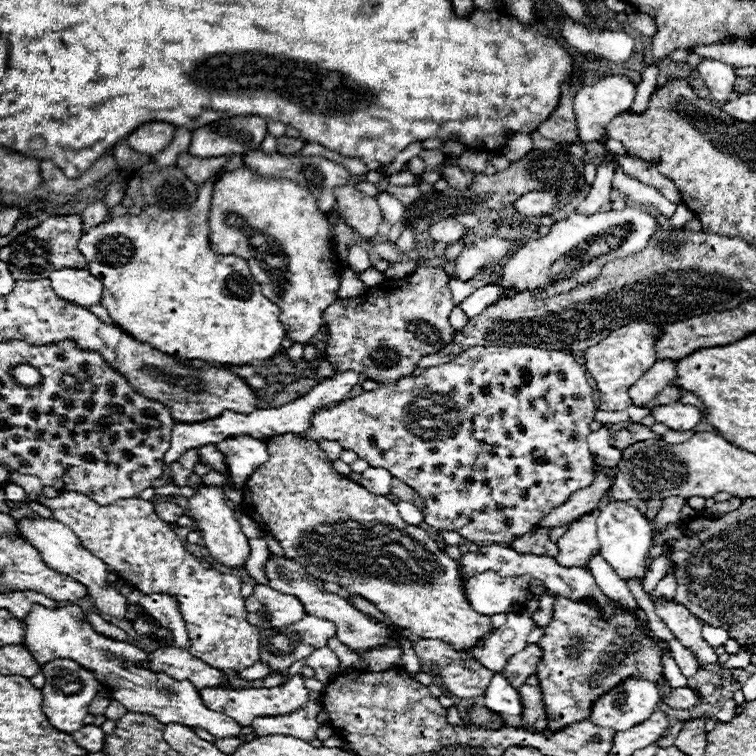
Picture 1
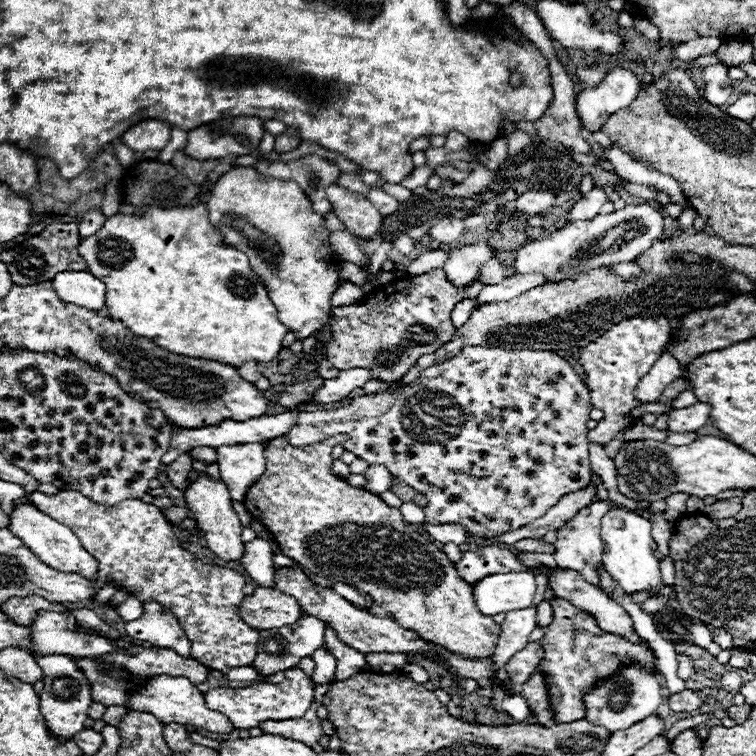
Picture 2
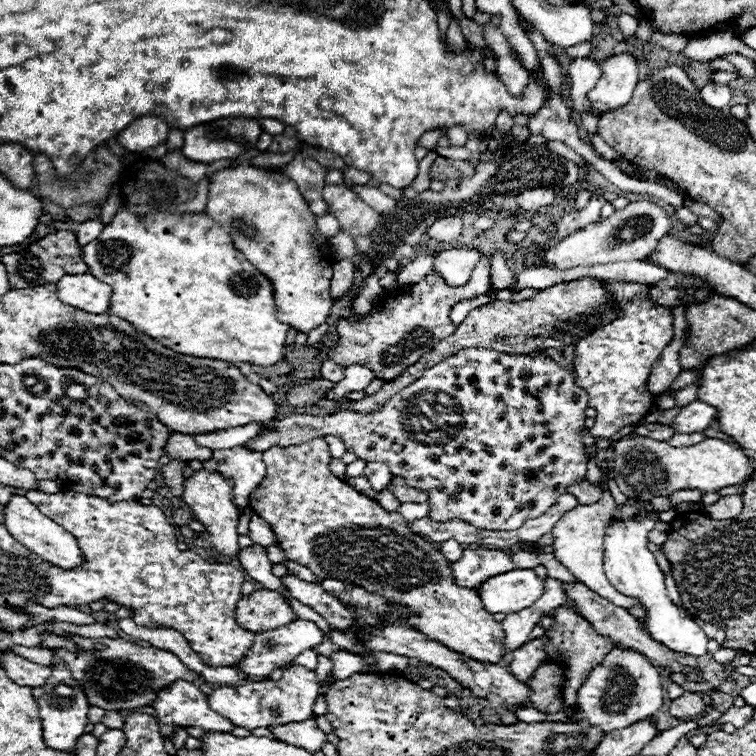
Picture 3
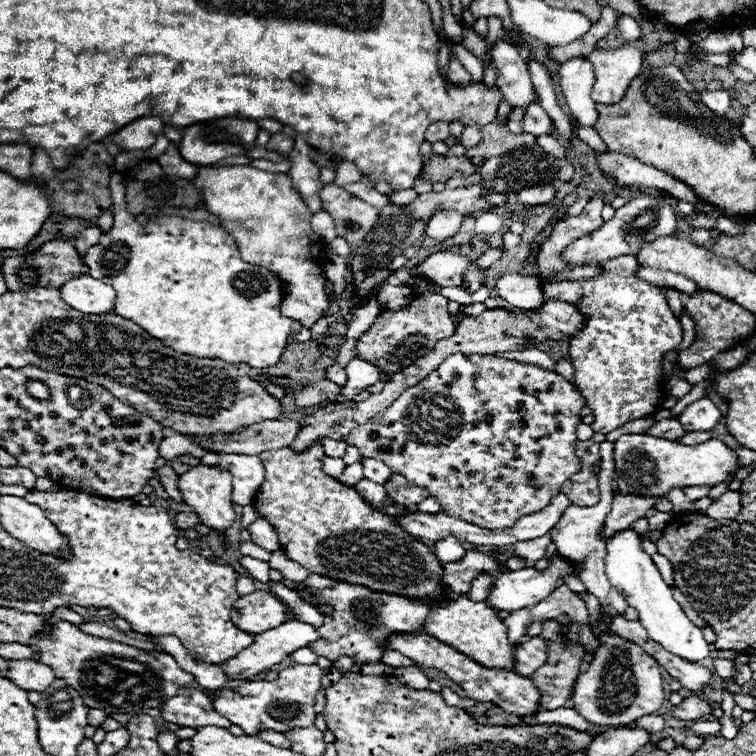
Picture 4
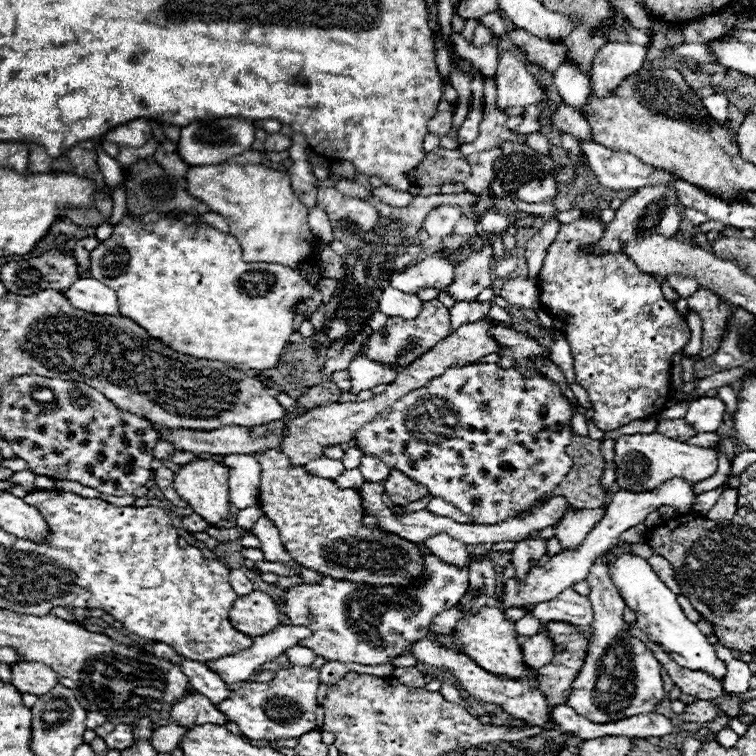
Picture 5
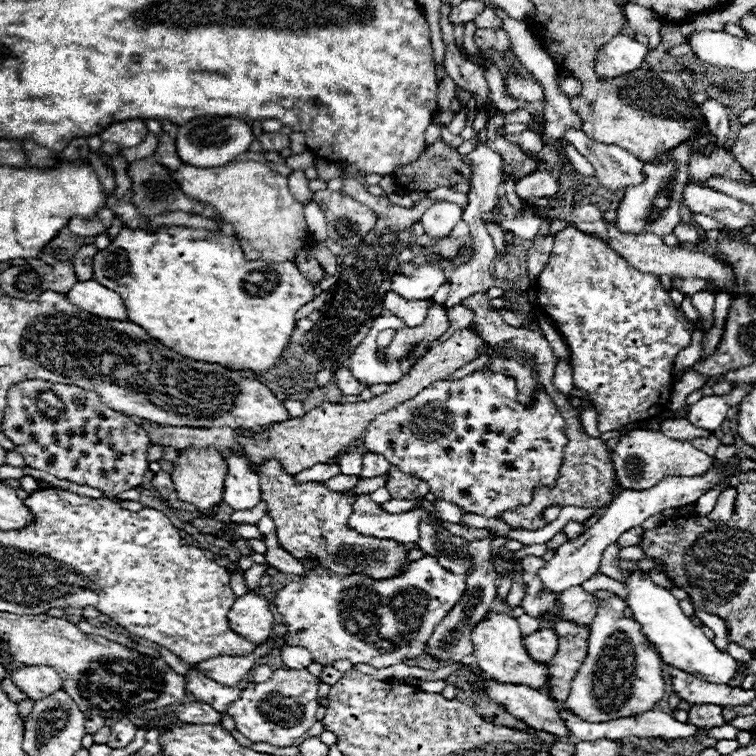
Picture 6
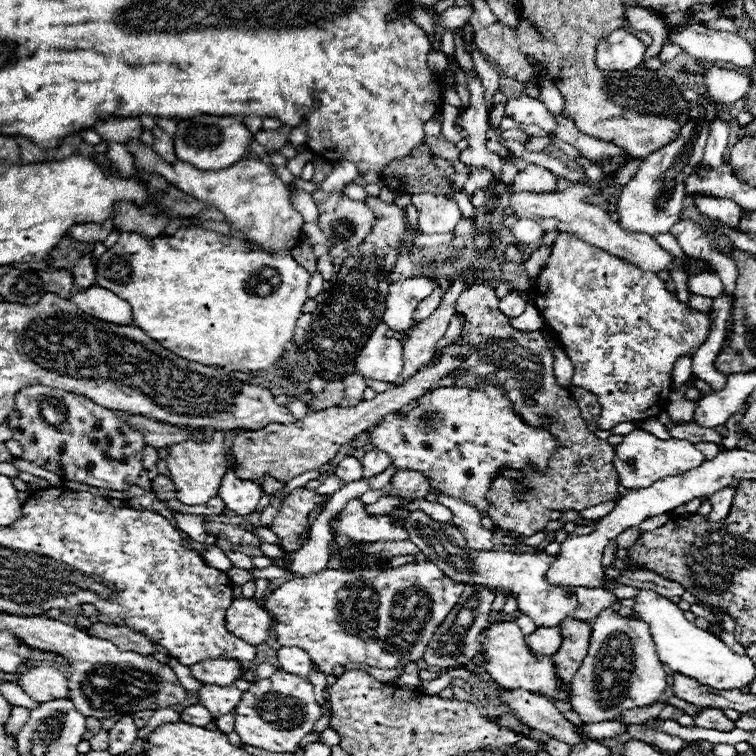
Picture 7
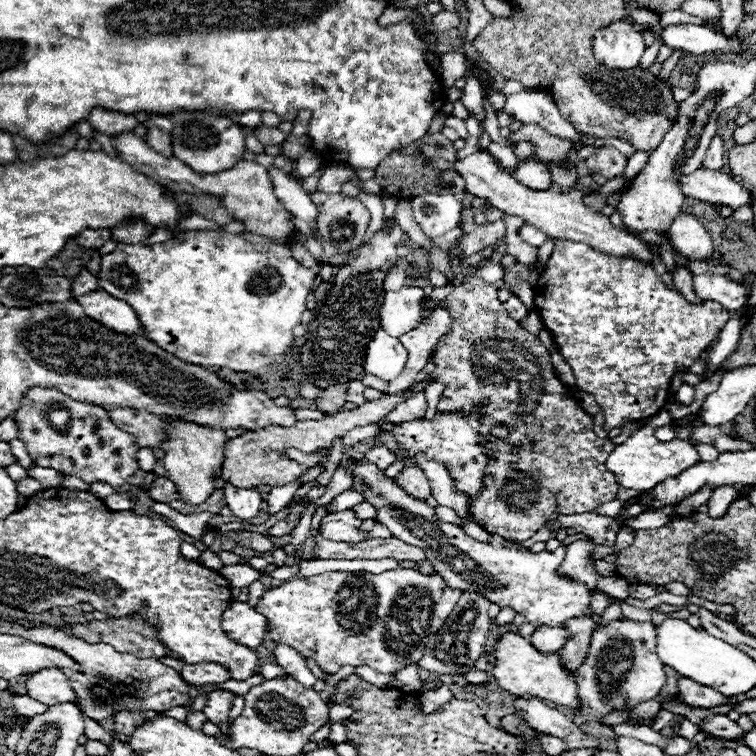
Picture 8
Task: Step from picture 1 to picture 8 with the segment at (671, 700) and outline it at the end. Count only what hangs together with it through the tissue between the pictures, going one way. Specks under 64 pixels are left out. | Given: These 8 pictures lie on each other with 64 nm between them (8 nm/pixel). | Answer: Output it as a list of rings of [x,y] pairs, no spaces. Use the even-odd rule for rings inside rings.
[[[716,714],[716,716],[706,718],[700,728],[706,730],[706,732],[710,732],[710,734],[716,736],[716,738],[738,740],[740,736],[744,736],[744,730],[742,730],[734,720],[730,720],[728,716],[722,716],[722,714]]]

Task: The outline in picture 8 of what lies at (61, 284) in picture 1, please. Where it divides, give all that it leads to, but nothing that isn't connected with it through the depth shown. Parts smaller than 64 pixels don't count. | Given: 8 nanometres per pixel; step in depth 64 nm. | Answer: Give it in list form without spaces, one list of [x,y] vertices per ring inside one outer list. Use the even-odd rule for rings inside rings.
[[[94,290],[94,292],[78,298],[78,302],[84,308],[84,312],[92,320],[100,322],[102,326],[106,326],[118,334],[128,334],[128,336],[142,334],[142,336],[146,336],[136,312],[126,302],[112,298],[108,292]]]

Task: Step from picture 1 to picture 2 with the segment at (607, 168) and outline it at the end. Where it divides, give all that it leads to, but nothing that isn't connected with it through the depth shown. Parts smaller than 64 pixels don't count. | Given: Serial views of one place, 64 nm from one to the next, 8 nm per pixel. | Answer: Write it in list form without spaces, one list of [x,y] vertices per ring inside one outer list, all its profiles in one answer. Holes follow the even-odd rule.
[[[594,186],[590,190],[590,194],[582,200],[576,202],[576,206],[566,214],[566,222],[576,222],[576,220],[590,220],[594,216],[598,216],[602,204],[608,202],[608,196],[604,194],[602,186]]]

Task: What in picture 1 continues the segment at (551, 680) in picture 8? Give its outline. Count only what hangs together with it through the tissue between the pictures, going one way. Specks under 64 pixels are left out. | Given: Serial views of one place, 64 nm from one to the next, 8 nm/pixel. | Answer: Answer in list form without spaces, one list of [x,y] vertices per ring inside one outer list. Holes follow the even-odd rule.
[[[288,432],[270,438],[266,446],[270,458],[246,482],[242,490],[242,506],[244,512],[258,522],[266,534],[278,540],[286,552],[286,558],[300,562],[314,578],[330,580],[340,584],[350,594],[370,600],[382,614],[390,618],[392,624],[410,630],[418,638],[442,640],[454,650],[470,652],[486,634],[494,632],[492,620],[484,614],[478,614],[470,606],[464,594],[458,562],[448,558],[448,554],[438,548],[428,532],[406,524],[400,518],[396,504],[384,496],[370,494],[366,488],[340,476],[332,468],[332,460],[326,458],[326,452],[318,446],[318,442],[304,442],[298,440],[296,434]]]

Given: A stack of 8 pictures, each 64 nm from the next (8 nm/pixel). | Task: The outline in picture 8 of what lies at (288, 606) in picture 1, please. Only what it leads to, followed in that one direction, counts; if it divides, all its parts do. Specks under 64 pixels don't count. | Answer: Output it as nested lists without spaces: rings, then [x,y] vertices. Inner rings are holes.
[[[232,602],[228,610],[222,614],[222,630],[234,642],[240,642],[248,648],[256,648],[262,644],[264,634],[268,630],[268,622],[262,614],[258,614],[246,602]]]

